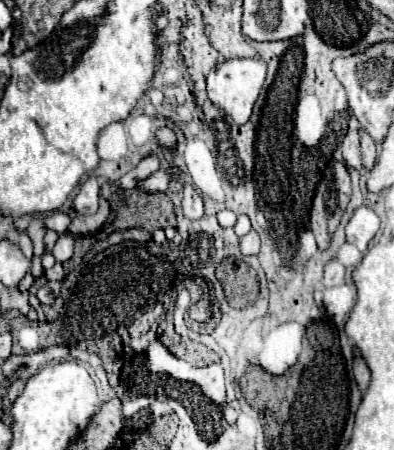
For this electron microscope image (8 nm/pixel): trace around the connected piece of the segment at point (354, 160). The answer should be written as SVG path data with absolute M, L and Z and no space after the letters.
M350 128L348 134L342 140L342 156L348 168L358 170L362 166L360 162L360 130L358 128Z

